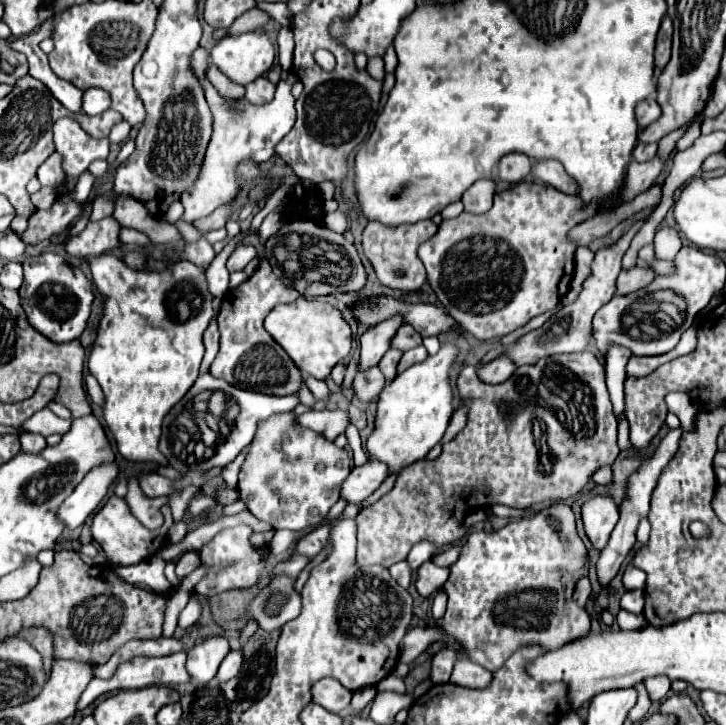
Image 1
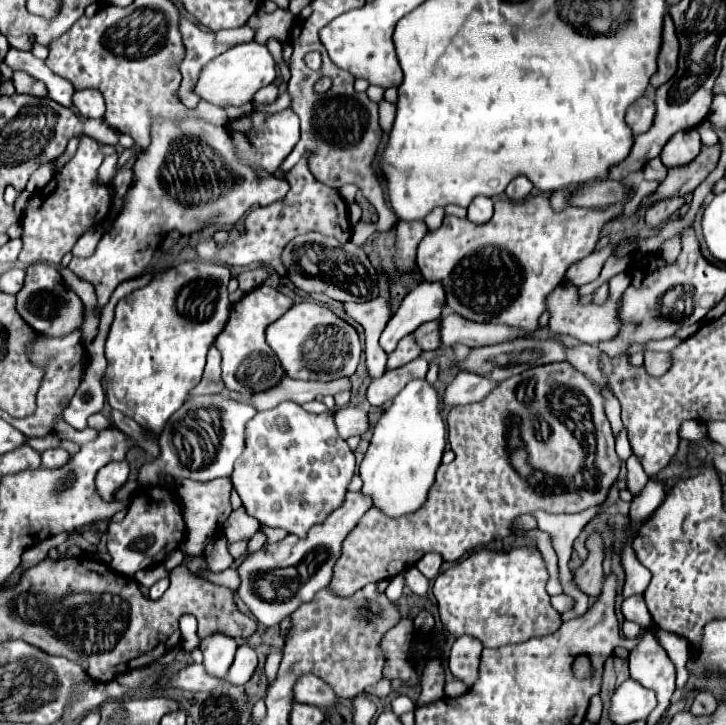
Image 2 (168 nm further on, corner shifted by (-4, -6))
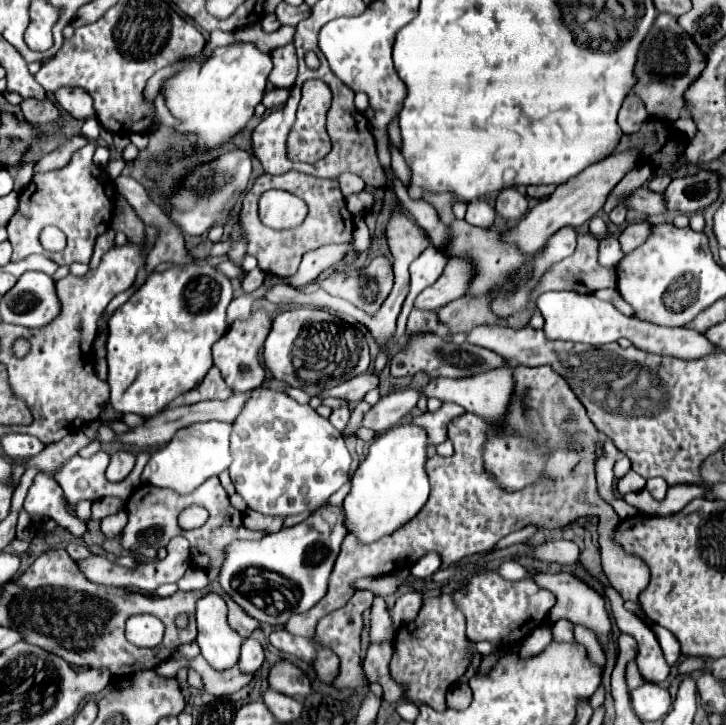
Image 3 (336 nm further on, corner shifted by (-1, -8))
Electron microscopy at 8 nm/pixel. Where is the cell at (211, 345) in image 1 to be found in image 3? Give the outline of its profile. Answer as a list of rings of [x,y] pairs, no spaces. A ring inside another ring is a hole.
[[[214,366],[206,378],[190,392],[178,396],[168,408],[172,406],[190,406],[192,402],[204,402],[204,400],[224,400],[224,398],[230,398],[234,392],[226,386],[226,382],[222,380],[220,376],[220,370]]]

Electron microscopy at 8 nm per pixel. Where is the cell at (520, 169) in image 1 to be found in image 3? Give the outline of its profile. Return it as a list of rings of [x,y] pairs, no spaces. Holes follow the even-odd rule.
[[[506,188],[496,198],[496,212],[506,222],[518,222],[528,210],[528,200],[516,188]]]

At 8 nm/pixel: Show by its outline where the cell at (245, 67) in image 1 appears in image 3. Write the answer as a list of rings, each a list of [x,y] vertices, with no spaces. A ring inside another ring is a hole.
[[[234,42],[224,48],[214,48],[200,62],[194,56],[186,56],[184,60],[186,64],[174,72],[174,76],[166,78],[160,88],[170,114],[178,118],[180,124],[174,126],[176,142],[146,162],[144,174],[154,182],[160,180],[166,164],[172,158],[182,160],[188,156],[212,152],[209,160],[213,160],[224,146],[232,144],[234,136],[238,136],[254,116],[254,108],[264,96],[266,80],[272,70],[270,54],[260,52],[254,44],[248,42]],[[190,134],[196,136],[196,140],[190,140]]]

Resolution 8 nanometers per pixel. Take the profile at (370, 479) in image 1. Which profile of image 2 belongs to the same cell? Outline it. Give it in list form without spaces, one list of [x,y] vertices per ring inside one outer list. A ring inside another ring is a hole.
[[[347,492],[343,506],[337,508],[323,524],[315,524],[305,538],[289,534],[281,542],[247,556],[239,564],[237,572],[241,576],[241,586],[237,594],[249,606],[257,622],[263,626],[277,626],[285,616],[309,602],[315,592],[329,586],[333,564],[341,556],[341,542],[369,508],[371,500],[367,500],[363,492]]]

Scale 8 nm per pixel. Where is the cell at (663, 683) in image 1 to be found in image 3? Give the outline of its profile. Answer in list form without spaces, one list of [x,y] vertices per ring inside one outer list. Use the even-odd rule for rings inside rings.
[[[608,586],[608,600],[610,600],[612,614],[616,618],[618,628],[622,632],[634,636],[636,642],[638,642],[636,664],[638,664],[638,670],[640,670],[642,678],[646,682],[662,684],[668,678],[668,674],[670,674],[670,666],[664,660],[662,648],[660,648],[652,628],[644,620],[640,620],[636,614],[628,612],[624,608],[624,600],[620,598],[620,594],[614,588],[610,588],[610,586]]]

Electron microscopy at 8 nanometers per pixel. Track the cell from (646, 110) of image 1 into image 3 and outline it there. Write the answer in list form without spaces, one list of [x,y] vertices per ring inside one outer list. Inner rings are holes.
[[[630,92],[618,112],[618,126],[622,128],[624,134],[634,134],[640,130],[640,126],[646,118],[648,118],[648,112],[646,112],[642,100],[634,92]]]

